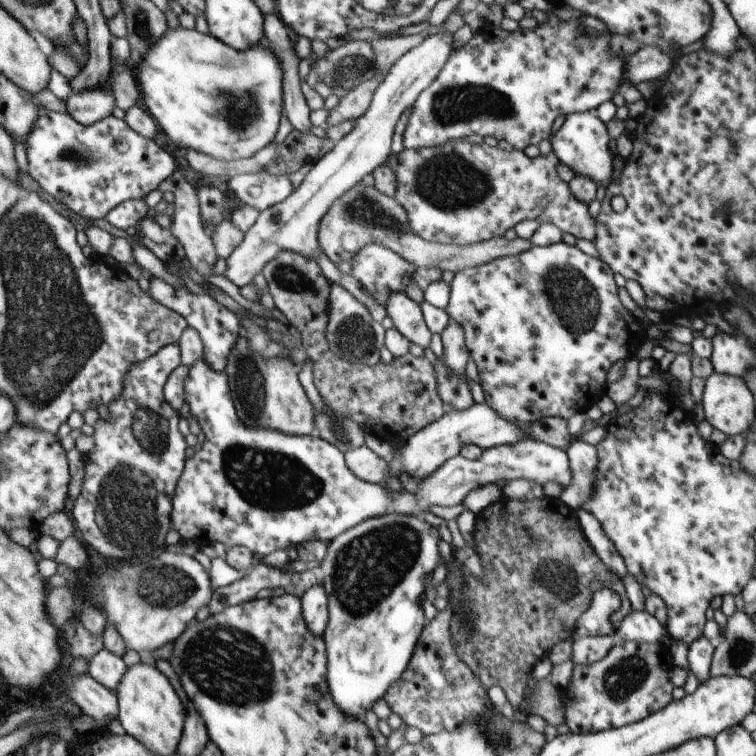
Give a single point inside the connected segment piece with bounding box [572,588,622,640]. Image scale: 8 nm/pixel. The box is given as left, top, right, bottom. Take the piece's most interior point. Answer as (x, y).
(597, 621)

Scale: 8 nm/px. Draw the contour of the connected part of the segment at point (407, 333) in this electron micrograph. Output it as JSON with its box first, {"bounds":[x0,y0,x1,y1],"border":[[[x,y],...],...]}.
{"bounds":[385,292,433,350],"border":[[[392,292],[385,309],[394,327],[413,347],[423,350],[430,346],[433,334],[426,326],[420,305],[410,300],[405,292]]]}

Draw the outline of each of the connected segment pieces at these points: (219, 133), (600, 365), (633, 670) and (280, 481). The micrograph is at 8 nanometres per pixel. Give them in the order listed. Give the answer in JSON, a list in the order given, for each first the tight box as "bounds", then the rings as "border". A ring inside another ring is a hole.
[{"bounds":[134,27,284,161],"border":[[[184,27],[169,28],[160,40],[156,40],[156,42],[152,42],[152,44],[148,46],[148,50],[144,52],[140,64],[134,69],[136,80],[138,80],[138,86],[140,86],[140,94],[142,102],[146,104],[146,110],[150,112],[152,118],[157,122],[158,130],[164,132],[164,134],[170,138],[169,147],[176,146],[196,150],[196,152],[202,152],[202,154],[212,156],[212,158],[223,161],[235,161],[252,158],[258,150],[264,148],[264,146],[268,146],[268,144],[274,140],[276,132],[278,132],[278,125],[284,114],[284,91],[282,80],[284,74],[282,74],[278,56],[276,56],[276,54],[269,48],[266,50],[266,47],[268,46],[264,41],[262,45],[256,44],[256,46],[252,46],[250,50],[240,52],[239,50],[224,44],[223,41],[218,40],[212,35],[206,36],[206,34],[200,34],[195,28],[188,30]]]},{"bounds":[445,241,646,425],"border":[[[564,241],[552,244],[552,246],[539,247],[533,246],[530,250],[522,254],[508,255],[497,258],[483,264],[464,268],[456,272],[451,282],[451,295],[448,308],[445,311],[451,320],[456,320],[462,330],[464,330],[466,346],[470,356],[476,363],[478,374],[480,376],[480,385],[484,391],[486,404],[494,409],[496,414],[500,414],[504,420],[514,422],[514,424],[527,425],[546,417],[558,417],[568,420],[578,412],[584,412],[598,404],[608,389],[608,371],[616,362],[628,360],[630,356],[636,355],[637,350],[645,341],[646,330],[641,319],[636,318],[628,309],[622,305],[618,298],[618,285],[614,278],[615,272],[612,272],[600,258],[588,255],[582,252],[577,246],[566,244]]]},{"bounds":[559,639,675,733],"border":[[[617,639],[602,660],[587,665],[574,663],[570,684],[559,691],[564,704],[565,724],[573,733],[596,733],[638,722],[654,714],[654,711],[658,712],[673,701],[674,684],[670,682],[670,675],[675,666],[671,649],[667,645],[640,644]]]},{"bounds":[172,358,572,557],"border":[[[204,358],[190,364],[188,369],[188,376],[184,380],[185,402],[189,405],[191,414],[197,418],[206,436],[206,442],[200,451],[188,459],[188,472],[184,472],[184,480],[180,480],[180,488],[176,488],[172,528],[179,532],[184,540],[206,538],[210,544],[220,542],[226,549],[244,547],[253,554],[262,554],[265,557],[275,550],[286,551],[288,546],[296,546],[308,540],[331,541],[368,518],[386,514],[410,516],[416,512],[424,513],[430,506],[455,506],[462,503],[471,490],[498,480],[530,479],[541,485],[558,482],[562,488],[572,482],[572,470],[565,450],[528,438],[518,440],[516,444],[484,449],[478,460],[468,460],[456,454],[449,457],[428,478],[419,480],[416,494],[410,494],[404,488],[400,492],[392,492],[384,488],[384,485],[360,480],[346,468],[345,454],[316,434],[290,436],[268,428],[244,426],[235,411],[228,374],[224,370],[212,370]]]}]

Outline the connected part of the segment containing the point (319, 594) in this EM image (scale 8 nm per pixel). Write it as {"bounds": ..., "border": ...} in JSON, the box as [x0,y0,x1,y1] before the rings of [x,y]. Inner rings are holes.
{"bounds":[302,583,328,636],"border":[[[321,583],[309,588],[302,596],[302,618],[310,634],[320,636],[328,624],[328,596]]]}

